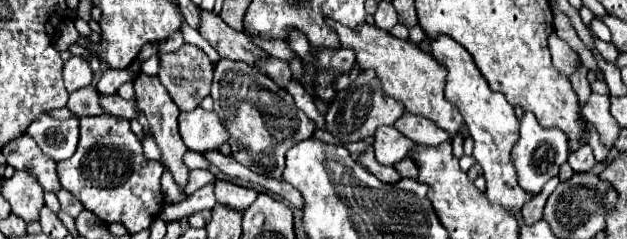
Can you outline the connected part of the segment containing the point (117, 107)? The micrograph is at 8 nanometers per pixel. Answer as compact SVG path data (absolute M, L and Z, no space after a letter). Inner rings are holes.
M100 94L100 106L102 106L104 112L114 114L114 116L128 118L128 120L136 118L136 110L134 110L134 106L132 106L130 102L126 102L124 98L120 98L118 94L110 94L110 96Z

